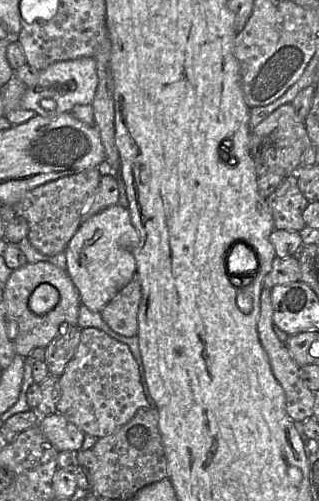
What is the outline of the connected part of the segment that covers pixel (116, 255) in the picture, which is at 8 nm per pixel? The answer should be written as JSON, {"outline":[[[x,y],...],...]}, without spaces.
{"outline":[[[119,204],[83,220],[69,241],[66,271],[77,288],[80,300],[92,312],[101,310],[136,275],[136,248],[139,234],[131,222],[128,208]]]}

